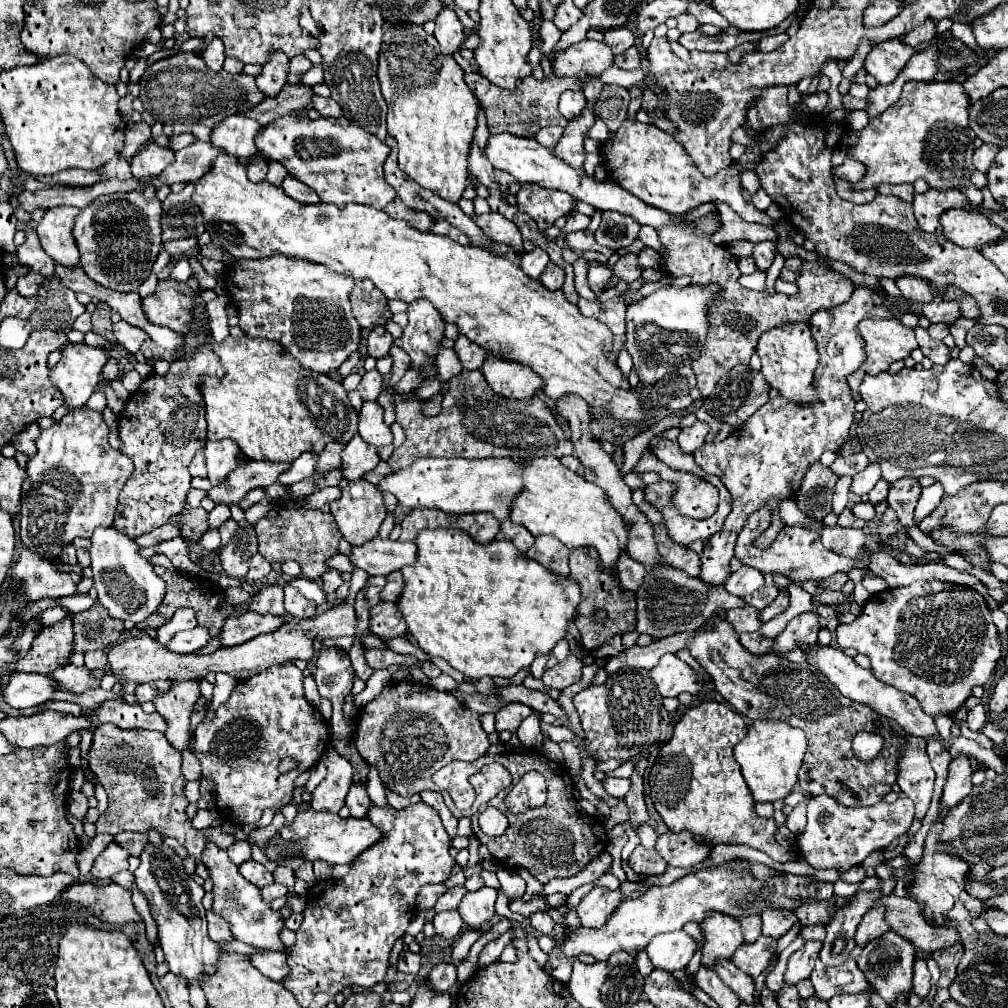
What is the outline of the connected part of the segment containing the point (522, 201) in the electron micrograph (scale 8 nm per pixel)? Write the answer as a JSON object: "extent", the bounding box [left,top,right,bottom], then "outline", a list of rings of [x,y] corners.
{"extent":[517,185,575,231],"outline":[[[521,185],[521,191],[517,193],[517,207],[519,211],[531,215],[543,231],[551,227],[555,219],[569,215],[575,203],[569,193],[551,191],[537,185]]]}

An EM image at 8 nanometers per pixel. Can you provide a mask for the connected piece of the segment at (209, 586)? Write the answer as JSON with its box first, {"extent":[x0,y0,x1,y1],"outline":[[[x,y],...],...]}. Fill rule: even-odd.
{"extent":[155,567,227,637],"outline":[[[155,567],[157,575],[177,575],[177,579],[165,579],[167,583],[167,595],[161,603],[161,623],[155,627],[167,623],[173,613],[181,607],[195,609],[197,613],[197,625],[205,627],[211,637],[217,637],[221,633],[221,625],[225,623],[227,615],[221,613],[221,607],[225,603],[225,593],[211,583],[209,579],[197,579],[197,577],[187,577],[179,579],[179,571],[169,571],[165,567]]]}

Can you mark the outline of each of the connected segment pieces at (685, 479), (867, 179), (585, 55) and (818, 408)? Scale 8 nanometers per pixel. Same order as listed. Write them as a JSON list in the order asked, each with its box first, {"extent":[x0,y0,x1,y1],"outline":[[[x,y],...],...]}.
[{"extent":[633,451,719,520],"outline":[[[645,451],[633,469],[633,473],[641,471],[655,471],[662,480],[677,485],[672,501],[679,513],[700,520],[713,515],[717,510],[719,495],[716,487],[691,473],[672,470],[661,463],[653,451]]]},{"extent":[849,81,983,207],"outline":[[[907,81],[899,101],[885,113],[873,117],[869,125],[859,131],[859,139],[849,157],[861,161],[867,167],[867,173],[859,183],[851,183],[851,189],[863,191],[877,189],[883,183],[893,185],[925,179],[929,187],[937,191],[961,189],[967,201],[979,207],[983,195],[973,183],[969,183],[969,177],[975,171],[971,163],[975,133],[969,129],[967,113],[969,97],[961,83]]]},{"extent":[551,39,613,77],"outline":[[[585,39],[577,45],[571,45],[569,49],[563,49],[561,53],[555,53],[551,69],[557,77],[573,77],[579,73],[601,74],[611,65],[613,65],[611,49],[601,41]]]},{"extent":[693,285,961,585],"outline":[[[857,285],[851,299],[845,301],[845,305],[813,313],[809,327],[819,351],[819,367],[815,369],[815,379],[813,379],[817,389],[817,401],[813,401],[813,405],[793,405],[793,401],[785,401],[783,397],[771,399],[755,415],[751,415],[741,429],[735,429],[725,441],[703,445],[693,453],[697,465],[705,473],[717,475],[733,497],[733,511],[725,519],[723,529],[705,541],[705,549],[701,553],[699,577],[705,583],[723,585],[725,579],[729,577],[729,561],[733,559],[735,539],[749,513],[759,509],[759,505],[769,503],[773,507],[773,523],[775,523],[773,531],[775,533],[781,531],[785,523],[777,513],[779,505],[777,497],[781,497],[781,501],[793,499],[797,495],[797,489],[801,487],[807,467],[819,461],[823,451],[827,449],[837,451],[849,437],[849,427],[853,423],[853,413],[855,413],[855,401],[847,385],[847,375],[855,373],[865,361],[863,339],[857,329],[859,321],[867,317],[895,319],[897,311],[899,315],[913,311],[927,317],[931,323],[945,323],[945,325],[955,323],[961,317],[957,301],[945,301],[941,293],[937,293],[937,289],[933,287],[931,293],[933,301],[921,305],[905,297],[891,299],[883,291]]]}]

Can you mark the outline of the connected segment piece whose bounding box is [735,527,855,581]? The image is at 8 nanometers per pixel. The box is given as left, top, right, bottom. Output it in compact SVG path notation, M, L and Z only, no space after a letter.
M785 527L777 535L777 539L775 539L775 543L771 547L759 549L755 545L753 547L749 545L749 547L743 549L743 555L737 555L735 553L735 557L741 563L745 563L747 567L753 567L753 569L761 571L763 575L767 575L767 573L779 573L779 575L789 577L791 581L827 579L827 577L831 577L833 573L839 573L839 571L847 573L855 565L853 559L843 557L839 553L833 553L833 551L825 549L823 543L821 543L821 537L817 533L805 529L805 527Z

